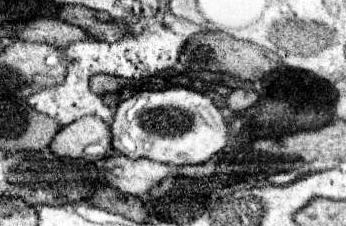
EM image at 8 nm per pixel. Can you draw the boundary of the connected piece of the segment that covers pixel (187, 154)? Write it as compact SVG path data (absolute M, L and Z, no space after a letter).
M186 87L160 91L136 91L116 107L110 123L112 147L128 159L152 159L166 165L198 165L226 149L230 143L228 125L220 109L204 93Z

